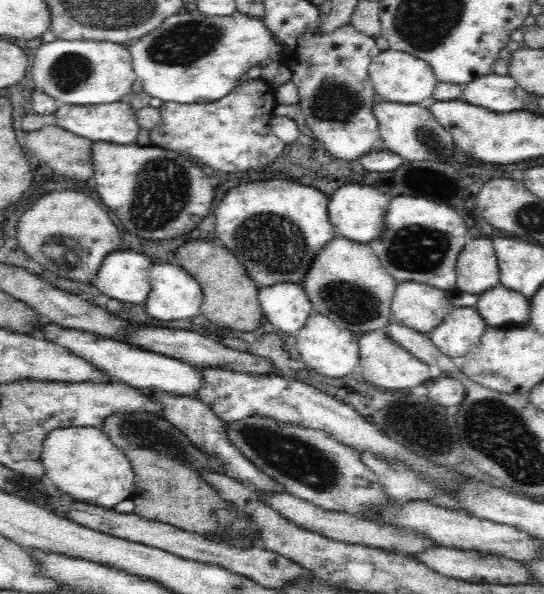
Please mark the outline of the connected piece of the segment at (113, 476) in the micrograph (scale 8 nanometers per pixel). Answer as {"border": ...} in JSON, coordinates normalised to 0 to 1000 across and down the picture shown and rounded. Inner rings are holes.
{"border":[[[127,717],[101,721],[86,727],[79,741],[75,774],[81,781],[83,803],[96,811],[112,828],[119,828],[138,842],[208,855],[215,845],[237,840],[246,823],[248,796],[239,774],[222,761],[210,744],[178,717]]]}

